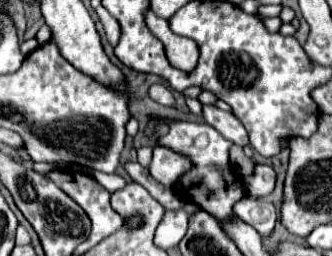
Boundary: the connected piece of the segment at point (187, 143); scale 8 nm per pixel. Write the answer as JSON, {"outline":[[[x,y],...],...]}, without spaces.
{"outline":[[[172,122],[170,132],[166,136],[158,138],[156,144],[170,148],[176,154],[186,156],[192,162],[192,168],[174,186],[176,192],[188,194],[190,202],[198,204],[202,210],[212,214],[218,222],[226,222],[226,220],[234,218],[234,204],[238,200],[246,198],[248,192],[244,188],[242,178],[238,178],[238,174],[230,166],[228,150],[230,150],[232,142],[228,142],[218,130],[214,130],[206,122],[200,122],[200,124],[196,124],[196,122]]]}

